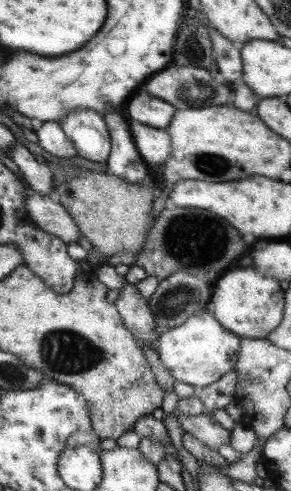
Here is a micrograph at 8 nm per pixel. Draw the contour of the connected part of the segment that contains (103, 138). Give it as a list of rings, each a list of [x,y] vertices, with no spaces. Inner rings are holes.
[[[75,108],[59,119],[59,128],[76,149],[76,155],[91,162],[105,163],[110,136],[105,121],[96,111]]]

